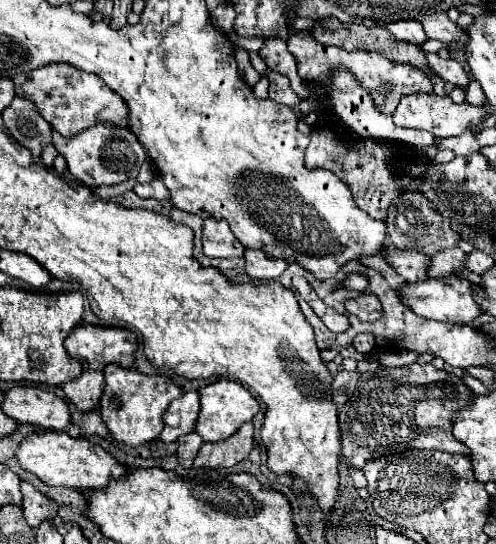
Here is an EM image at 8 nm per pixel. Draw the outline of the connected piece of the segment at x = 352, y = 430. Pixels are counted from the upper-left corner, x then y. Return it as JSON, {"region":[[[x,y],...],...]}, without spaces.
{"region":[[[433,364],[379,368],[377,372],[361,374],[351,400],[339,410],[341,454],[357,468],[369,458],[381,458],[407,448],[461,452],[469,456],[469,450],[453,438],[449,424],[453,410],[469,404],[469,394],[471,390],[459,376],[437,370]]]}

